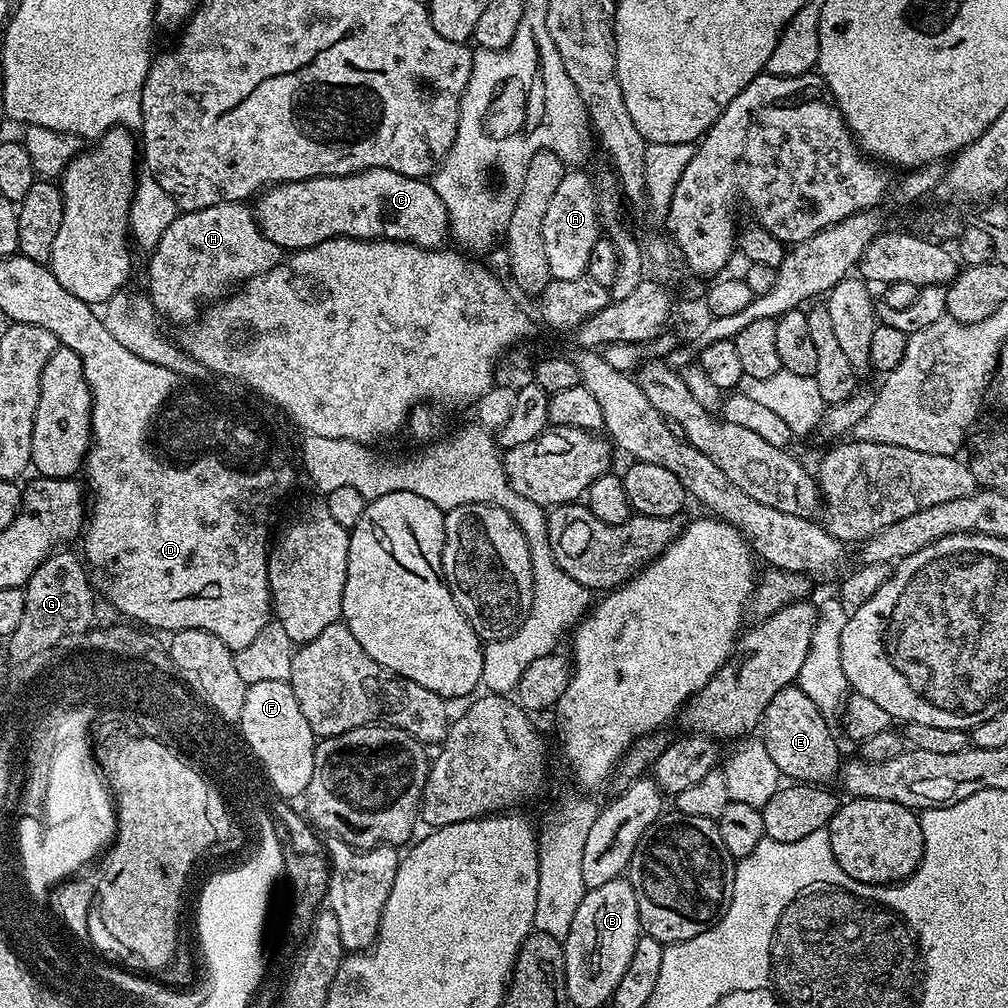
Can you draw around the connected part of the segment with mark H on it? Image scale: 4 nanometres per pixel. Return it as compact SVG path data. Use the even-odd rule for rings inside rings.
M222 202L218 206L206 206L197 212L181 211L174 222L170 222L166 234L162 234L162 242L151 249L149 256L152 257L148 260L147 296L161 317L169 316L174 323L188 326L201 315L200 303L203 300L219 301L229 290L243 286L256 276L268 272L280 263L282 249L270 238L266 238L266 234L262 234L255 211L247 203Z

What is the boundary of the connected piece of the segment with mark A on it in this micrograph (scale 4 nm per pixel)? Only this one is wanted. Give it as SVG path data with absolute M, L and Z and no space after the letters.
M584 170L565 171L562 182L558 182L558 190L554 190L554 194L550 198L550 206L546 206L546 218L542 218L542 243L546 246L546 263L550 266L552 279L578 278L587 273L590 254L594 251L594 242L598 242L602 238L597 195L597 185L592 185L591 178L584 173Z

